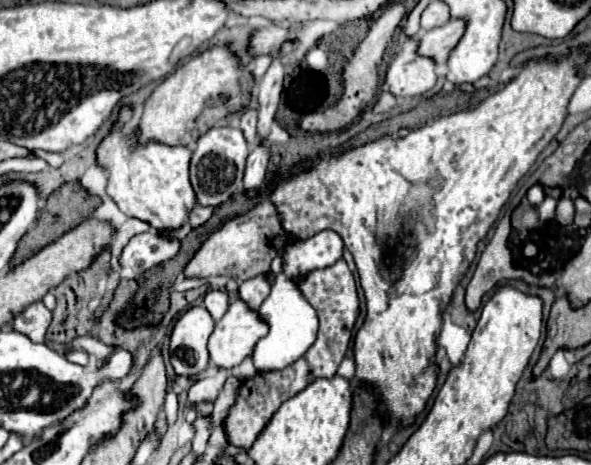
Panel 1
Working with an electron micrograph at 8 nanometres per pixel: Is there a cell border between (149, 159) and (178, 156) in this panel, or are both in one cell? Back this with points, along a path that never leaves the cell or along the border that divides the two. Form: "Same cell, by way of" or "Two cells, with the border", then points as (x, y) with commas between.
Same cell, by way of (163, 153)

